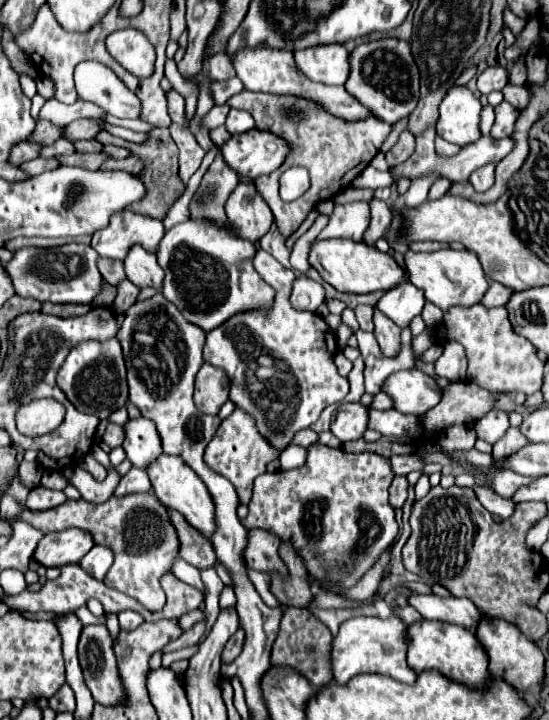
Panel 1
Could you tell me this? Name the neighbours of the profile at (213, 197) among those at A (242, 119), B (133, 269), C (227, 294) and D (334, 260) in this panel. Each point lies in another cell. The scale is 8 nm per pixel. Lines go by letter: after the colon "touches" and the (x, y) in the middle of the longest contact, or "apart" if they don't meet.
A: apart
B: apart
C: touches (209, 219)
D: apart

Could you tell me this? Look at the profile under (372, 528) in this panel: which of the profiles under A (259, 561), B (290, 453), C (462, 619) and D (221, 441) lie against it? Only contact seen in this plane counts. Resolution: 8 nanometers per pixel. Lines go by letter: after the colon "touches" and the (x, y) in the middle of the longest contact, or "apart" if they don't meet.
A: touches (267, 531)
B: touches (298, 467)
C: apart
D: touches (252, 486)

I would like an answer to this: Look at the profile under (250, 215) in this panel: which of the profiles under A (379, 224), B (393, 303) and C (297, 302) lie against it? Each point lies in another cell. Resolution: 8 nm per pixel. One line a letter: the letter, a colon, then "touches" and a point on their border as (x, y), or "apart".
A: apart
B: apart
C: apart

